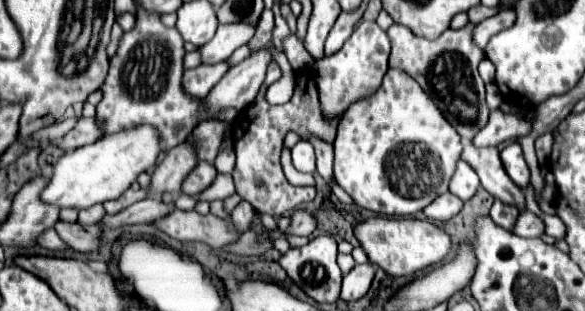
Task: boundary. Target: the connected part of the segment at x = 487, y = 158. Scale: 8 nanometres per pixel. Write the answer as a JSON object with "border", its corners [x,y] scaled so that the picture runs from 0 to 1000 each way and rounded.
{"border":[[[798,457],[788,489],[788,514],[795,514],[809,547],[815,553],[822,598],[846,637],[880,656],[887,675],[897,675],[897,643],[894,643],[894,611],[874,585],[867,566],[856,514],[853,514],[853,482],[843,469],[832,476],[815,476],[809,457]]]}

